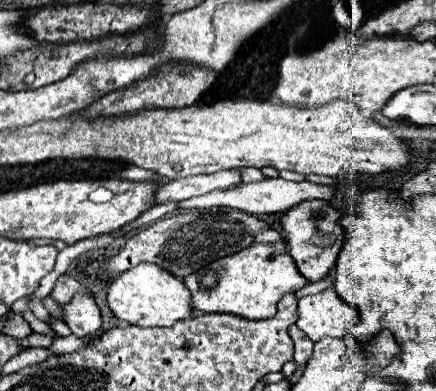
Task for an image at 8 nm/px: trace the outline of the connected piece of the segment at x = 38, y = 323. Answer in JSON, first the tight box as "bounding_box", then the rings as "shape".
{"bounding_box":[22,311,57,337],"shape":[[[25,311],[22,314],[22,317],[30,325],[34,332],[52,334],[54,337],[57,337],[57,334],[49,328],[48,324],[36,318],[31,311]]]}

